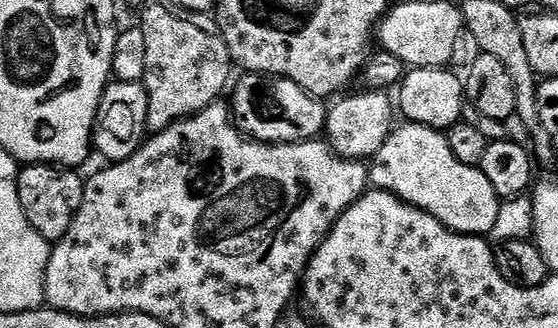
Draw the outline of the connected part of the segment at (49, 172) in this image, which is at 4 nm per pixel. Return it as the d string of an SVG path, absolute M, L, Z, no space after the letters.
M47 163L25 165L17 172L19 205L23 209L27 221L50 245L59 242L67 233L67 229L71 229L71 225L79 213L79 205L83 205L85 179L77 174L76 170Z

